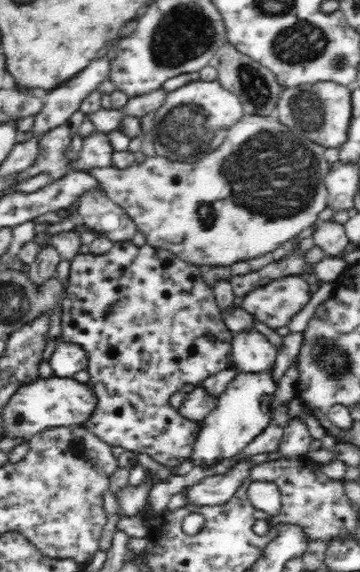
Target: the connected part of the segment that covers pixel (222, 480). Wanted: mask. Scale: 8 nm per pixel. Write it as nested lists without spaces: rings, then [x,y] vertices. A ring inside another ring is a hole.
[[[242,458],[231,467],[227,474],[203,478],[199,484],[183,488],[188,503],[197,506],[215,506],[227,503],[239,490],[243,480],[247,480],[251,468],[251,459]]]

